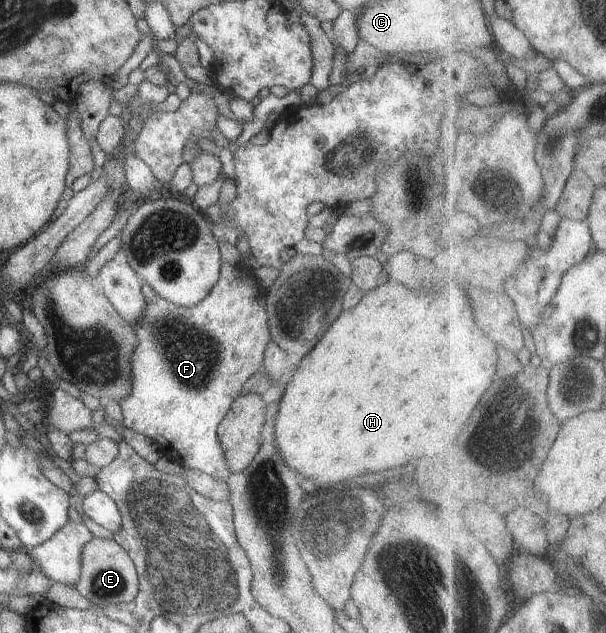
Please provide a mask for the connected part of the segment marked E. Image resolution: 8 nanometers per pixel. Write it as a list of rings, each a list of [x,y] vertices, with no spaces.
[[[93,536],[82,548],[81,572],[74,586],[93,605],[105,608],[107,605],[130,603],[138,595],[139,577],[133,559],[115,539]]]

